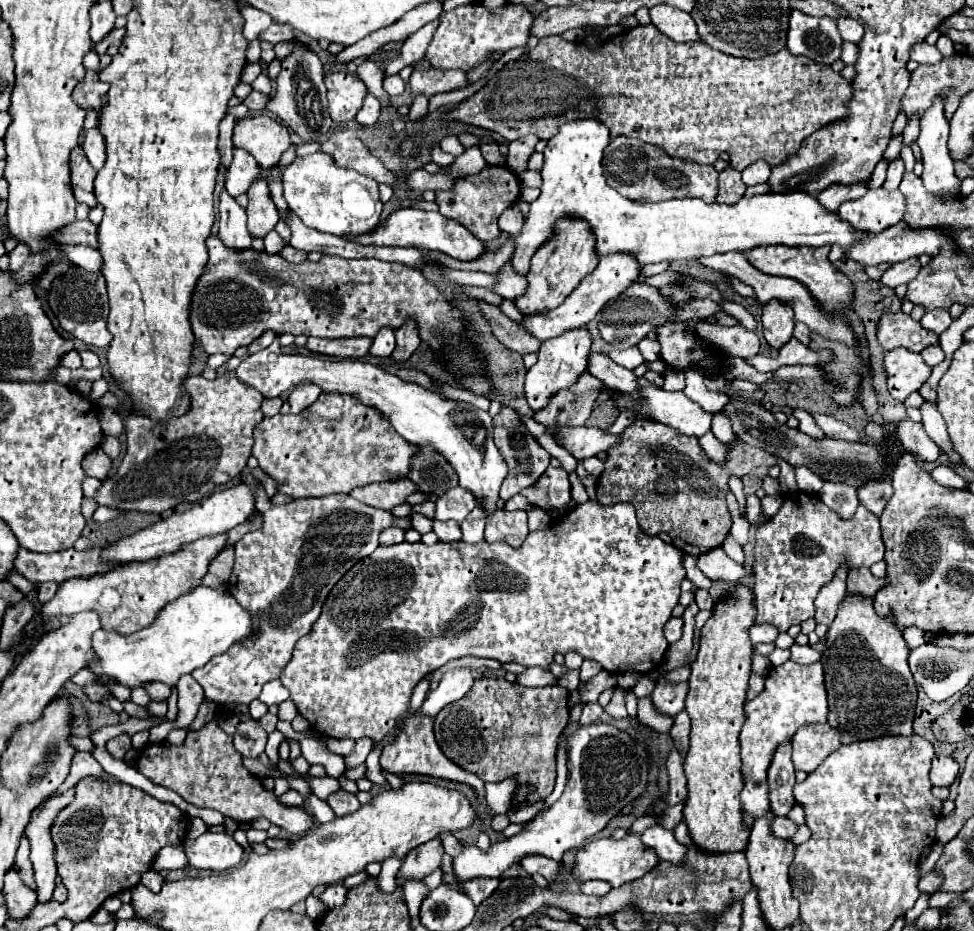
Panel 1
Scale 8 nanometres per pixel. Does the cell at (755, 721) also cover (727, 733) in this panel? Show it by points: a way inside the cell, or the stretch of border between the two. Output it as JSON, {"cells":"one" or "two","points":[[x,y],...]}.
{"cells":"two","points":[[743,811],[740,792],[744,787],[744,781],[741,773],[739,733],[745,722],[744,704],[747,701]]}

